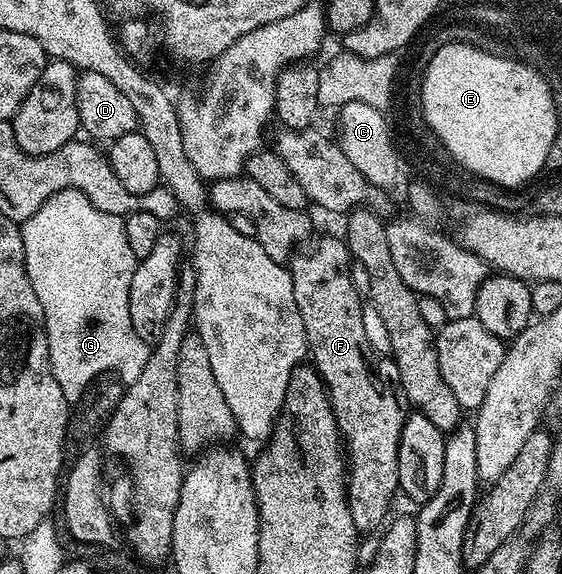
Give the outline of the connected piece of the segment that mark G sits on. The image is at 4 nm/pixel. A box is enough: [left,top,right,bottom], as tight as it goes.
[20,187,150,401]

